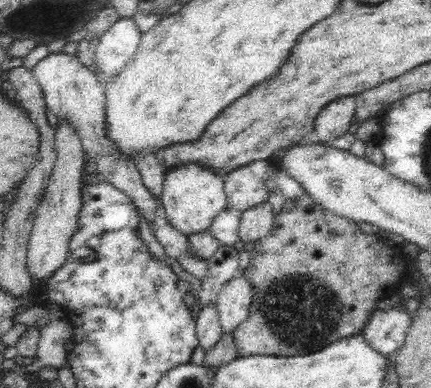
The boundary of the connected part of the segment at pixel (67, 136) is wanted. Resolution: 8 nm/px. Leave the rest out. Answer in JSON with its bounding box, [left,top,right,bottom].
[27,118,85,285]

